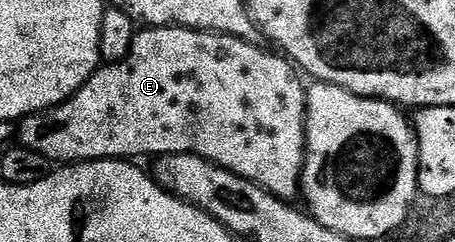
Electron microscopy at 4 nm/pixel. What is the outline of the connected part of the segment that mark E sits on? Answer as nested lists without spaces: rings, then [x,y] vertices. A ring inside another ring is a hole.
[[[153,26],[151,28],[137,29],[134,40],[130,44],[130,52],[121,62],[101,65],[100,69],[94,71],[90,76],[90,80],[86,80],[86,84],[82,84],[82,88],[78,88],[78,92],[74,92],[74,96],[70,96],[61,106],[55,106],[52,110],[43,110],[41,114],[31,114],[28,118],[21,118],[18,123],[18,142],[27,150],[38,152],[42,156],[48,158],[52,164],[75,164],[77,162],[97,162],[100,158],[122,158],[125,160],[140,160],[143,154],[152,154],[151,156],[159,156],[162,154],[197,154],[202,156],[207,162],[215,162],[221,166],[223,170],[234,172],[238,176],[242,176],[246,180],[250,180],[256,186],[261,186],[263,190],[269,190],[275,198],[283,198],[285,200],[296,200],[301,197],[300,193],[300,173],[304,167],[304,96],[306,93],[305,83],[300,83],[301,75],[294,69],[293,63],[287,57],[281,56],[279,53],[273,52],[271,49],[259,50],[259,45],[251,42],[243,42],[240,38],[235,38],[229,34],[207,34],[205,30],[187,30],[181,26]]]

